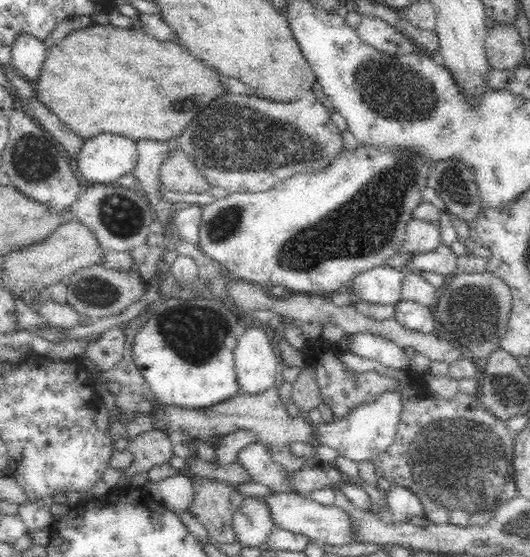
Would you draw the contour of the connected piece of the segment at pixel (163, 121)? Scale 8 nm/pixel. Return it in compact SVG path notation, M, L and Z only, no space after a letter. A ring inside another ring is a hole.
M93 23L86 28L70 30L46 49L46 60L39 68L38 79L32 79L30 83L34 100L85 141L110 133L124 134L135 141L164 142L179 137L192 120L194 110L226 90L220 82L221 77L222 74L204 66L198 59L194 60L187 48L172 39L158 41L127 27Z

